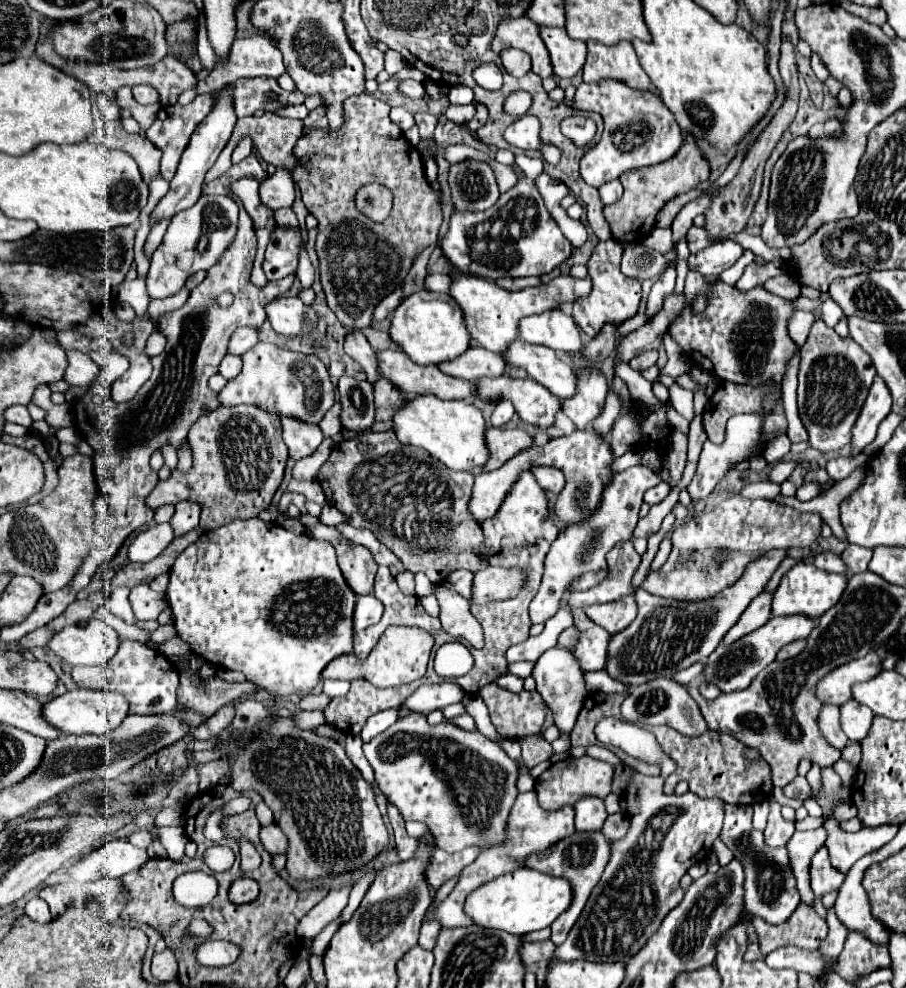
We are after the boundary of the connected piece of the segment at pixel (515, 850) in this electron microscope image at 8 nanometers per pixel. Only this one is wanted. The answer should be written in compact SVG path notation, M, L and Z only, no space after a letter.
M534 790L530 792L524 792L518 796L512 812L510 812L510 820L508 820L508 832L506 832L506 844L500 846L500 848L494 848L494 850L486 850L486 852L480 852L478 858L466 866L462 872L460 872L460 878L458 878L458 884L454 886L452 894L448 894L434 910L428 910L426 918L434 918L438 920L444 928L456 928L456 926L470 926L472 920L466 918L466 914L462 912L462 904L464 904L464 898L474 890L478 888L478 884L484 884L486 880L492 880L494 876L500 876L502 872L510 872L510 870L516 870L518 866L522 866L522 860L532 854L532 852L544 852L548 846L552 846L554 842L562 840L564 836L570 836L574 834L574 808L572 806L562 806L554 812L546 812L540 804L538 804L538 796Z

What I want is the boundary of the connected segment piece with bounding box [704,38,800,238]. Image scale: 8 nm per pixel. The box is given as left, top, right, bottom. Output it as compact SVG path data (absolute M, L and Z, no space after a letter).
M782 38L782 56L780 56L780 76L782 76L782 82L786 86L786 98L784 98L784 104L780 106L780 110L774 114L774 118L770 120L770 124L764 128L764 132L756 138L756 142L752 144L750 152L746 154L736 178L722 190L722 194L718 198L714 198L710 210L706 212L706 230L710 232L710 236L726 236L730 232L740 232L744 230L750 214L752 214L752 208L758 200L758 194L760 194L760 186L762 186L762 172L764 172L764 164L770 156L770 152L774 150L774 146L780 142L784 130L790 126L790 122L794 120L794 114L796 114L796 106L798 106L798 94L800 94L800 88L798 88L798 70L796 70L796 50L794 46L790 44L788 38Z

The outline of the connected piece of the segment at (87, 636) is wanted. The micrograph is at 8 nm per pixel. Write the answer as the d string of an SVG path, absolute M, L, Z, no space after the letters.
M92 618L84 624L66 626L48 646L72 666L100 666L114 658L118 644L118 632Z

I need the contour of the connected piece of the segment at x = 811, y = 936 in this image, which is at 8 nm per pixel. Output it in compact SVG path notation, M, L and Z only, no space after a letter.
M802 904L796 908L794 916L790 916L786 924L772 926L758 918L752 918L752 924L758 934L760 952L764 956L788 944L806 950L818 950L820 942L828 932L826 920L822 920L812 908L802 908Z

